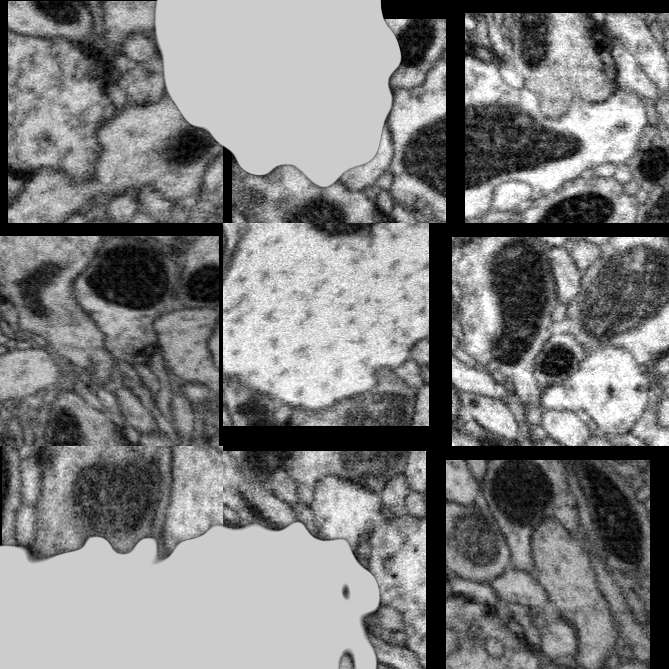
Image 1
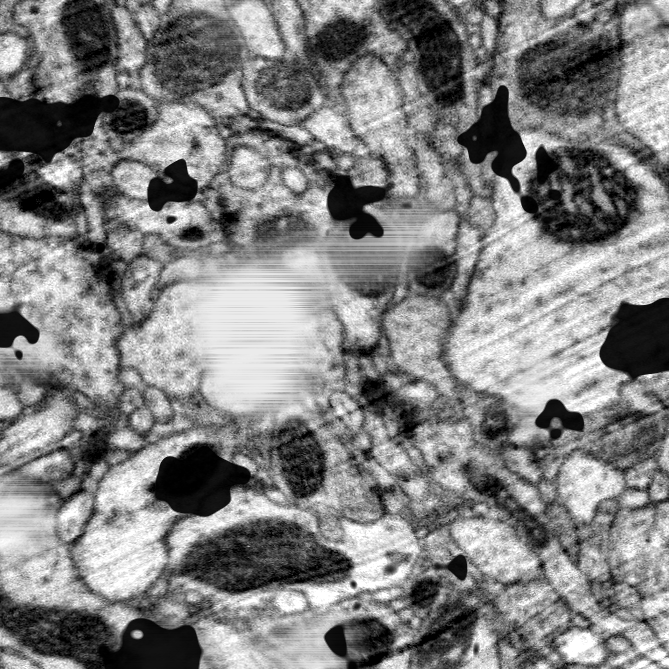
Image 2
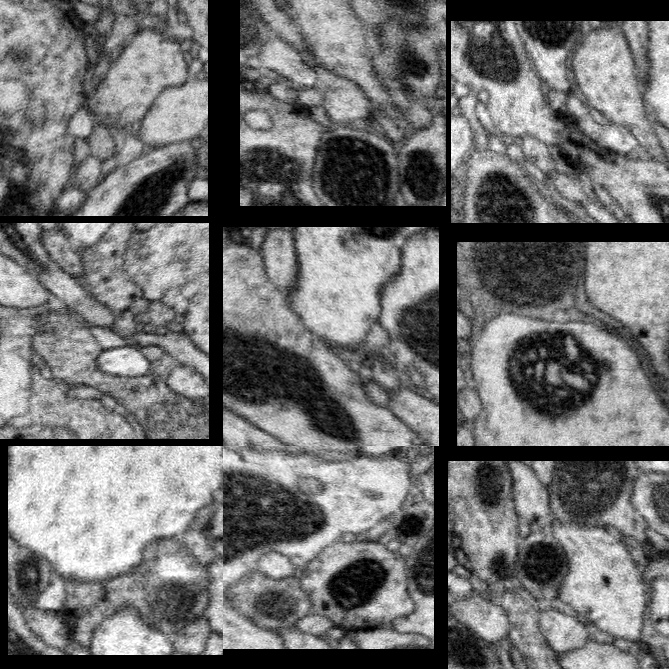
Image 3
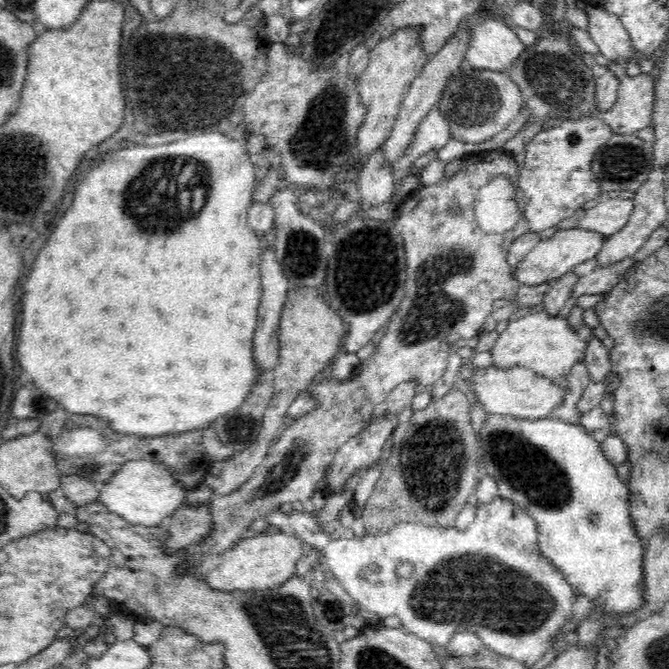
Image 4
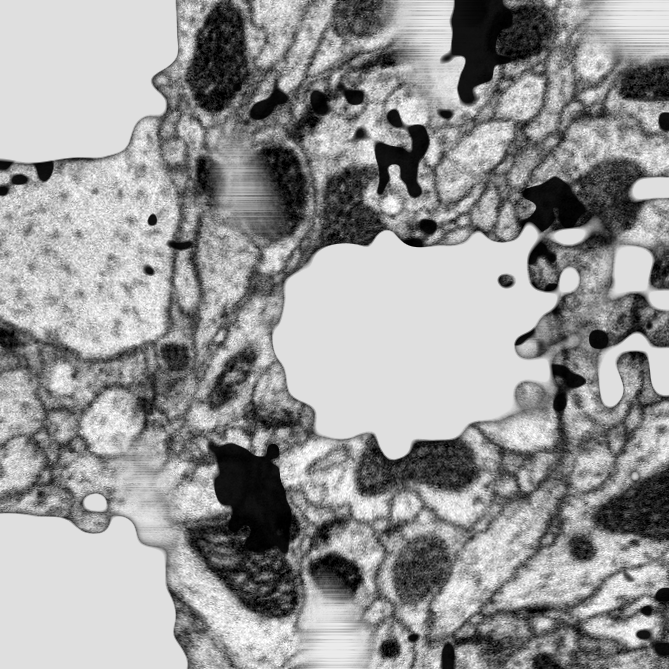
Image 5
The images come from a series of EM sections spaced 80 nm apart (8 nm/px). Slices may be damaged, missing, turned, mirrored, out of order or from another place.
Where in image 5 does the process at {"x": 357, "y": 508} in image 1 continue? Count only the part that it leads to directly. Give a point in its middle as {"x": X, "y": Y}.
{"x": 112, "y": 423}

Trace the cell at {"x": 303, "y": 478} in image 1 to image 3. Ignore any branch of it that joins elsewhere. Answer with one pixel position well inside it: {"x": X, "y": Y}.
{"x": 169, "y": 590}

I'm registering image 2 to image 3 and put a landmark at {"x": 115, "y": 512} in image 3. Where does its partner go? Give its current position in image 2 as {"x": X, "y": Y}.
{"x": 588, "y": 355}

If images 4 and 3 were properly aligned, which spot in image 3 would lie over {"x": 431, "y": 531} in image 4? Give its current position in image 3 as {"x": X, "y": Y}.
{"x": 270, "y": 448}

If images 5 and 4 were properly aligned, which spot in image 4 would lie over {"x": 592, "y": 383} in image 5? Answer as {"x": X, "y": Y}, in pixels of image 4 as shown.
{"x": 651, "y": 479}

